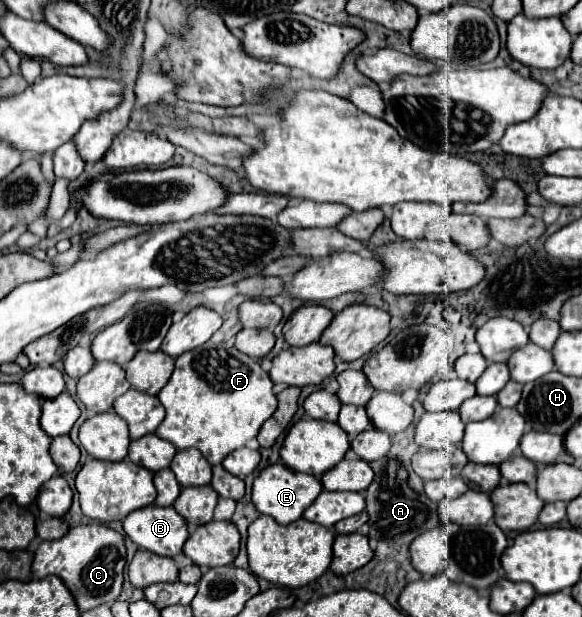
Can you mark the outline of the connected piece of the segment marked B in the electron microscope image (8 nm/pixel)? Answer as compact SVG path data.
M150 504L146 508L130 512L130 516L124 518L124 532L140 548L150 550L150 552L160 554L160 556L170 556L170 558L176 556L182 550L182 546L184 546L184 542L188 538L188 526L180 518L180 514L172 506L170 508L160 508L156 504Z

